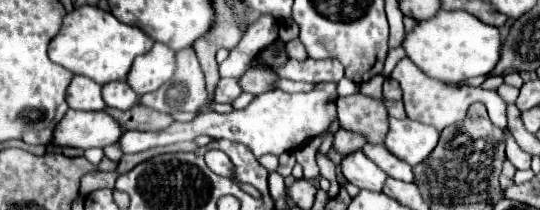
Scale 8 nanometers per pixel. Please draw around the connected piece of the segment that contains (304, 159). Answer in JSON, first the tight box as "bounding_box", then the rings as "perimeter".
{"bounding_box":[294,134,324,180],"perimeter":[[[324,134],[312,138],[312,142],[304,144],[302,148],[298,148],[298,150],[294,152],[296,162],[298,162],[298,164],[302,166],[302,170],[304,170],[304,178],[306,178],[306,180],[314,180],[314,178],[318,178],[318,174],[320,174],[320,172],[318,172],[318,164],[316,164],[316,150],[320,148],[322,138],[324,138]]]}

